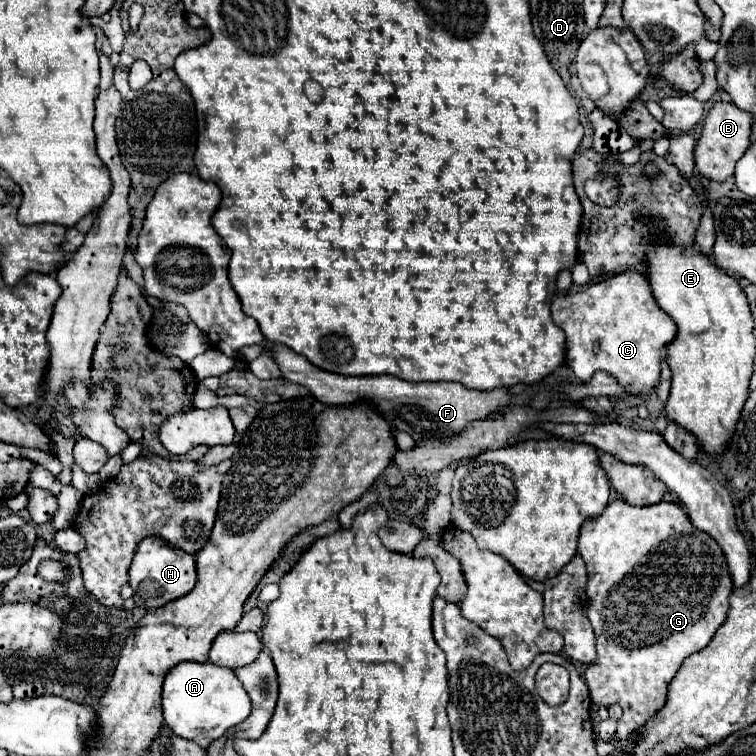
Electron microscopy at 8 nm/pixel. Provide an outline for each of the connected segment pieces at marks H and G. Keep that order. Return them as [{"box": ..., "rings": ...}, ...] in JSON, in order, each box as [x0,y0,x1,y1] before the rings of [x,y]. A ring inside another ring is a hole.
[{"box":[129,536,197,608],"rings":[[[149,536],[139,542],[133,564],[129,568],[129,586],[133,588],[133,600],[139,608],[161,608],[167,602],[185,596],[193,590],[197,582],[195,576],[195,558],[187,552],[181,552],[177,548],[171,548],[163,538]]]},{"box":[579,498,733,740],"rings":[[[615,498],[613,502],[607,504],[607,508],[603,510],[603,514],[599,514],[597,518],[587,518],[581,526],[581,534],[579,534],[579,554],[585,560],[587,566],[587,574],[589,574],[589,584],[587,584],[587,596],[589,596],[589,608],[587,608],[587,616],[593,624],[595,636],[597,636],[597,660],[591,662],[585,670],[585,680],[591,692],[591,700],[601,704],[601,706],[609,706],[609,704],[619,704],[623,708],[623,716],[617,722],[617,736],[621,740],[627,740],[635,734],[639,734],[641,726],[645,726],[649,720],[653,720],[653,716],[665,706],[667,702],[667,686],[673,680],[673,676],[677,674],[679,666],[683,664],[683,660],[689,654],[695,654],[697,650],[705,648],[715,630],[727,620],[727,612],[729,612],[729,596],[733,592],[733,584],[727,572],[727,562],[725,556],[721,554],[721,548],[717,546],[717,542],[697,530],[689,516],[683,512],[683,508],[677,502],[669,502],[669,500],[661,500],[653,506],[629,506],[629,502],[625,502],[625,498]]]}]

